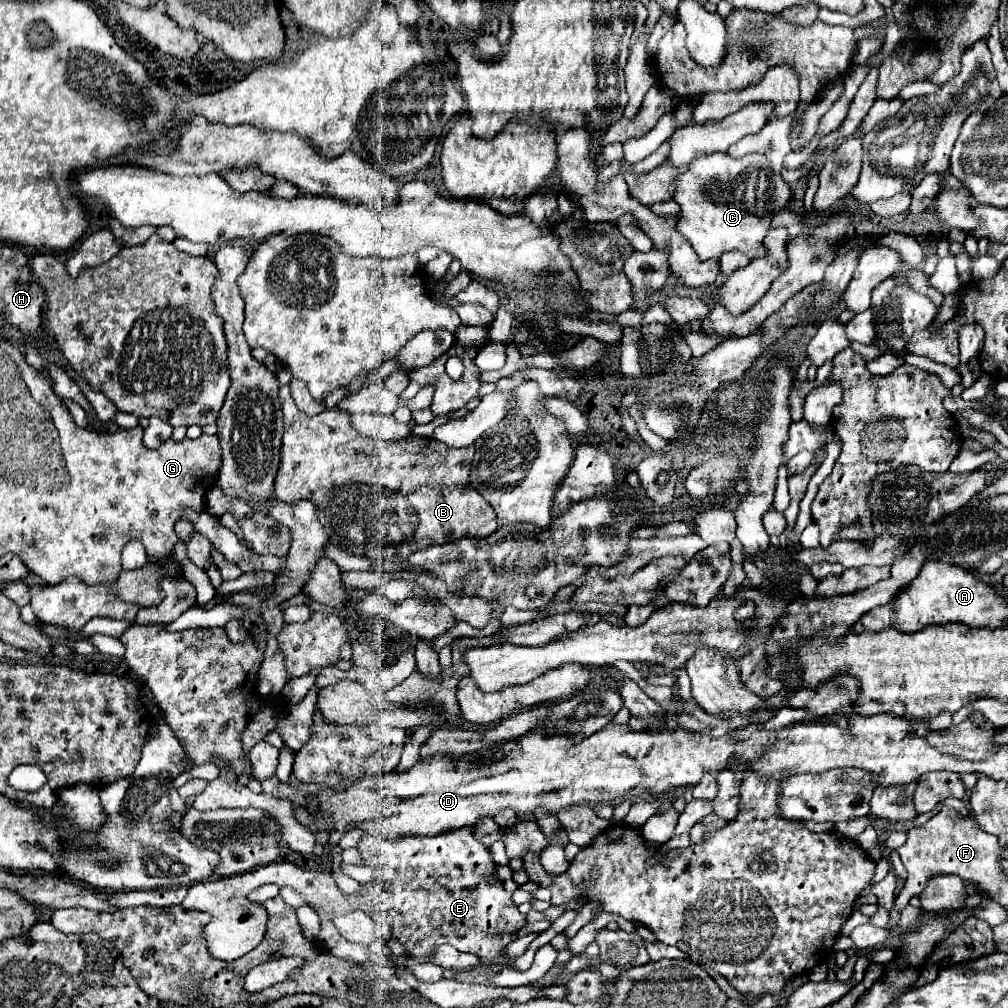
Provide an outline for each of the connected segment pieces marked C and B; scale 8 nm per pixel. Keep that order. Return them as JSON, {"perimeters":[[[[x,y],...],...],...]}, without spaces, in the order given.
{"perimeters":[[[[728,153],[698,155],[688,171],[678,177],[674,201],[682,207],[676,229],[684,235],[700,259],[714,259],[726,251],[744,253],[758,259],[768,253],[764,237],[770,231],[772,215],[784,211],[790,201],[790,185],[772,169],[766,155],[746,155],[734,159]]],[[[282,385],[280,393],[278,393],[280,401],[282,401],[282,413],[284,413],[284,439],[282,439],[282,461],[280,461],[280,469],[278,469],[278,477],[274,483],[274,499],[278,501],[298,501],[298,499],[310,499],[316,507],[316,517],[318,521],[324,525],[330,541],[340,547],[342,551],[346,551],[348,555],[356,555],[356,557],[368,557],[368,559],[382,559],[386,549],[388,549],[388,557],[394,555],[395,558],[408,559],[408,555],[412,555],[418,549],[424,549],[428,546],[441,545],[447,541],[457,541],[462,537],[488,537],[496,531],[496,513],[494,509],[486,503],[486,499],[470,485],[470,465],[472,465],[472,457],[474,457],[474,447],[464,447],[464,449],[452,449],[440,441],[434,441],[430,437],[416,437],[410,435],[404,441],[398,443],[390,443],[388,447],[380,447],[374,439],[362,437],[350,423],[350,413],[340,411],[340,409],[326,409],[314,417],[306,415],[304,411],[300,411],[290,395],[290,387]]]]}

